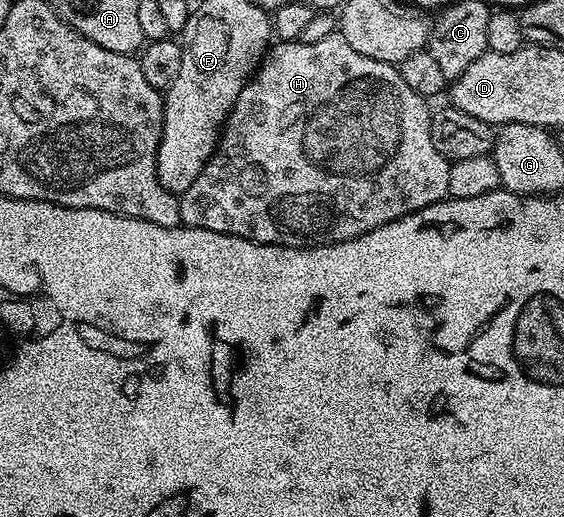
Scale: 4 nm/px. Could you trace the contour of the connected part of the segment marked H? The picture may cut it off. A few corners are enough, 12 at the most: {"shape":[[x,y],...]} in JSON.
{"shape":[[341,34],[279,42],[179,196],[305,248],[448,199],[432,109]]}

